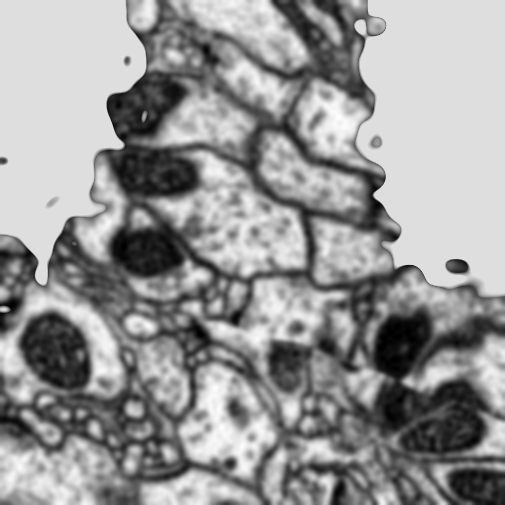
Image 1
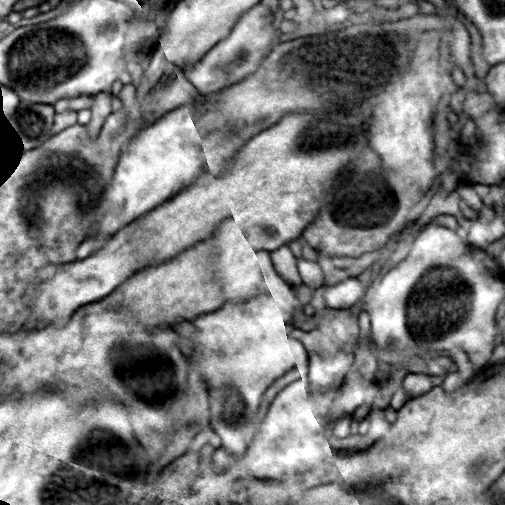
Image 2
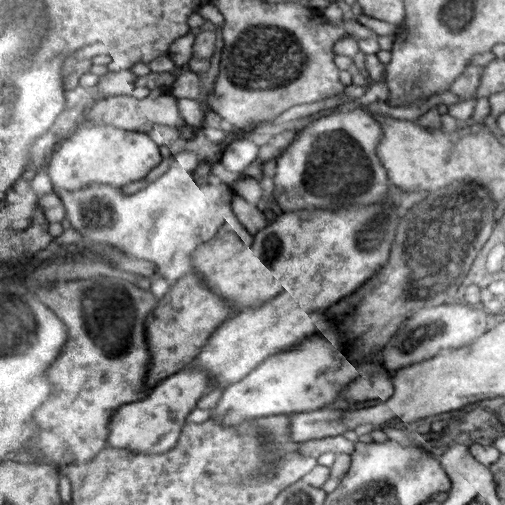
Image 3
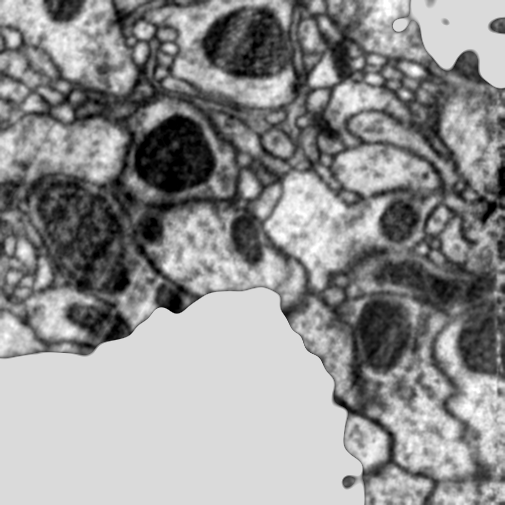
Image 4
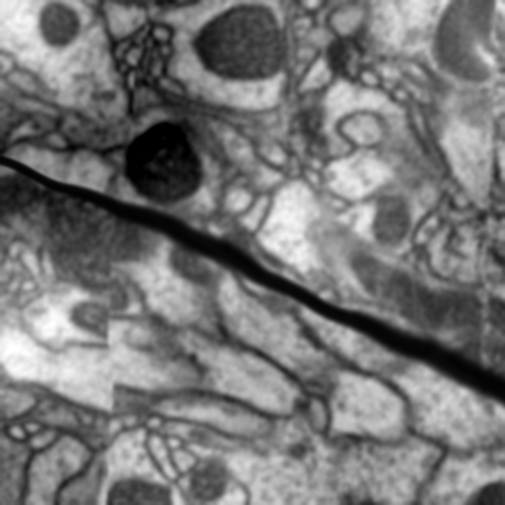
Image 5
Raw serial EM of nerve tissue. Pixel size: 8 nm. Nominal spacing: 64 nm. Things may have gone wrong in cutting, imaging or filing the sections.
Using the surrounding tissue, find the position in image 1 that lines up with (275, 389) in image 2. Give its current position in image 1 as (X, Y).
(239, 364)

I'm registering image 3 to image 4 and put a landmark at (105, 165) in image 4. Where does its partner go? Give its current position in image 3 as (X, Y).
(410, 179)

